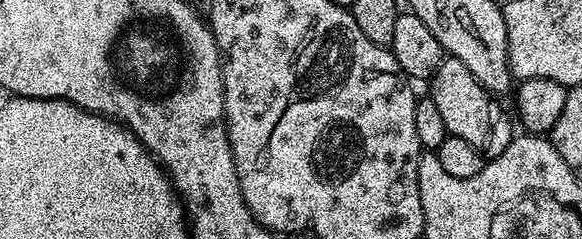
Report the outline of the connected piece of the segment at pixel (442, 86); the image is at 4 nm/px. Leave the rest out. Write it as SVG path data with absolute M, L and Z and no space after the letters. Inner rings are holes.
M446 56L443 57L440 68L434 73L429 83L429 97L436 100L436 108L444 120L444 128L447 134L460 136L460 140L468 140L472 148L476 148L487 159L500 156L504 148L516 137L516 126L506 115L506 110L501 106L497 97L491 96L486 89L460 64L460 60ZM514 126L515 130L514 130Z

